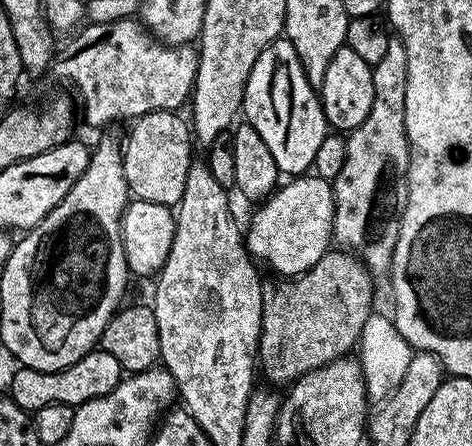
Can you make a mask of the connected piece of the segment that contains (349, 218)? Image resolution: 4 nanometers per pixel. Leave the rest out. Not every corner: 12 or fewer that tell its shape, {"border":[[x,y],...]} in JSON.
{"border":[[407,50],[372,65],[345,136],[333,240],[388,273],[407,206]]}

